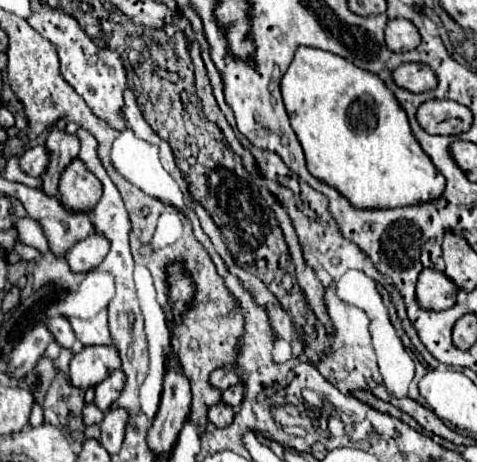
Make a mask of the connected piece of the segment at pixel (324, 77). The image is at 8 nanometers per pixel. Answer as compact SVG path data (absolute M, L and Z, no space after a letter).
M300 47L282 77L282 101L290 125L304 149L308 171L316 179L338 189L338 193L342 193L342 197L346 197L356 209L410 207L442 197L446 179L436 171L430 157L414 139L408 117L400 109L392 91L374 73L358 69L340 55Z

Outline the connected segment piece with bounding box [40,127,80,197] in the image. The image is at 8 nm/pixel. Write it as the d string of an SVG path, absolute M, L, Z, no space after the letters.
M54 127L50 131L46 145L48 145L48 167L46 167L46 173L42 175L40 191L50 197L56 197L58 179L62 171L66 169L66 165L70 165L70 161L76 159L80 145L78 145L76 135L66 133L62 127Z

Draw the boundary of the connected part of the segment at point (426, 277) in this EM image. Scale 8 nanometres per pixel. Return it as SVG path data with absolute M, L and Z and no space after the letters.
M424 269L416 283L416 301L422 309L450 309L456 303L458 287L440 271Z

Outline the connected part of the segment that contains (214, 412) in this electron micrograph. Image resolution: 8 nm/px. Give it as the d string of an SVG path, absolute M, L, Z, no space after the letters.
M218 403L218 405L210 407L210 411L208 411L208 421L216 427L226 427L226 425L230 425L232 419L234 419L234 409L230 409L224 403Z

